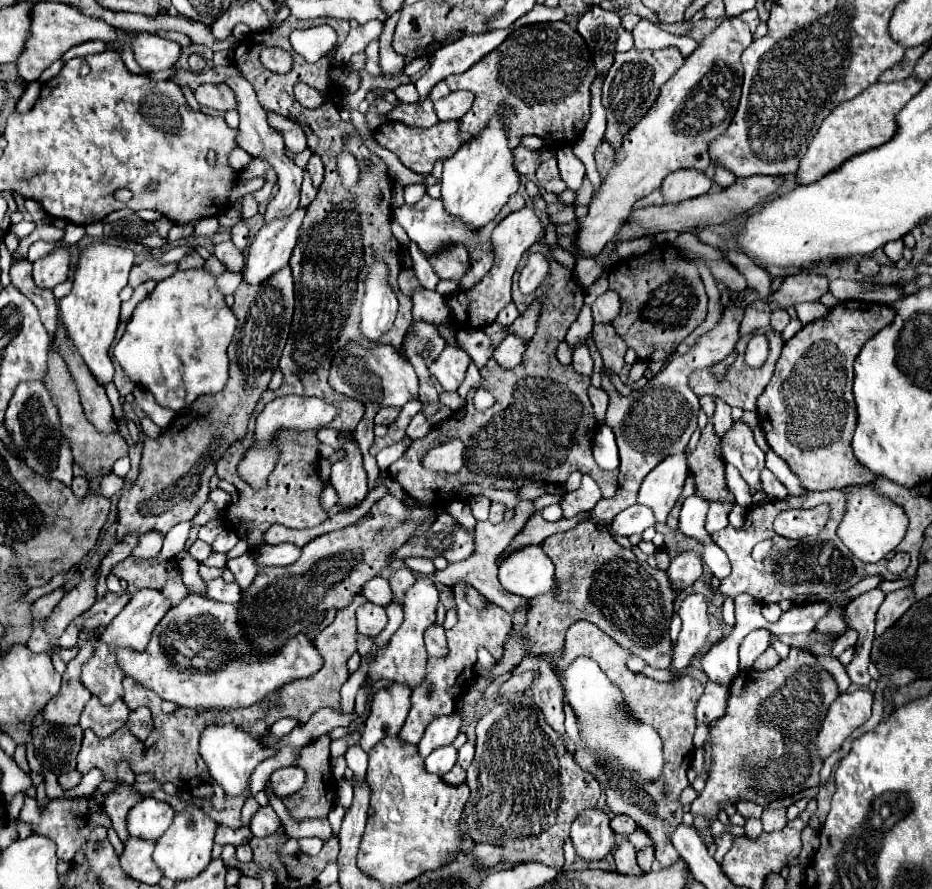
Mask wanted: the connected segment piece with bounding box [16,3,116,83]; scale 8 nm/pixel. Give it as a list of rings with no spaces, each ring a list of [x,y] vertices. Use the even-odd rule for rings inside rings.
[[[34,3],[32,11],[30,11],[30,19],[32,19],[32,27],[30,27],[30,35],[24,43],[24,49],[20,53],[20,57],[16,59],[16,69],[18,75],[28,83],[28,81],[36,81],[40,77],[40,73],[44,69],[50,67],[50,63],[54,63],[56,59],[60,59],[70,47],[98,39],[98,41],[110,41],[116,35],[116,29],[106,25],[100,19],[90,19],[86,15],[82,15],[78,9],[62,5],[62,3]]]

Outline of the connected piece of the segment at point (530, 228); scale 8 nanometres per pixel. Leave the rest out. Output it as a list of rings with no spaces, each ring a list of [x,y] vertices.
[[[528,207],[520,209],[520,211],[514,211],[510,213],[506,219],[502,219],[494,233],[492,233],[492,243],[494,243],[494,265],[492,269],[482,277],[482,281],[478,281],[474,287],[470,287],[468,291],[458,291],[448,297],[444,297],[444,303],[446,307],[450,309],[450,319],[452,319],[452,299],[456,299],[466,317],[464,317],[464,323],[462,323],[462,329],[484,329],[488,325],[492,325],[500,313],[502,307],[506,307],[510,301],[512,301],[512,293],[510,293],[510,285],[512,285],[512,275],[514,275],[514,269],[518,265],[518,261],[522,259],[522,255],[526,253],[526,249],[538,241],[538,237],[544,235],[544,227],[540,225],[536,213]]]

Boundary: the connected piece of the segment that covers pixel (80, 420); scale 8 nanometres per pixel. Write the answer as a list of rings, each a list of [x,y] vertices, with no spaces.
[[[50,351],[50,357],[48,357],[48,379],[44,379],[44,385],[50,391],[54,405],[58,407],[60,421],[62,421],[62,427],[64,427],[64,435],[70,439],[74,461],[84,471],[92,471],[92,473],[106,471],[106,473],[110,473],[116,459],[128,455],[128,443],[124,441],[124,437],[120,433],[102,433],[102,431],[96,431],[96,427],[92,427],[92,423],[88,423],[88,419],[86,419],[86,415],[80,407],[76,385],[72,383],[72,377],[68,375],[68,369],[64,367],[60,355],[54,353],[54,351]]]

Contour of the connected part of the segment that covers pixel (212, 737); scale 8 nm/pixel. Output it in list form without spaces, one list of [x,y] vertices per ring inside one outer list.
[[[208,723],[200,733],[200,757],[208,765],[210,775],[222,785],[222,789],[228,795],[246,793],[250,773],[256,769],[260,761],[272,757],[274,753],[276,749],[262,747],[252,735],[248,735],[246,731],[242,731],[232,723]]]

